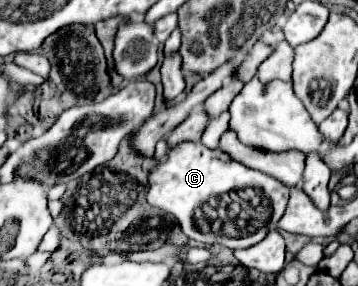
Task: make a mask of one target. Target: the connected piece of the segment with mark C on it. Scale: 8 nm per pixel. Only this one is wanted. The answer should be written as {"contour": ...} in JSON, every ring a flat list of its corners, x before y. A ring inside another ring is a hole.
{"contour":[[180,143,174,149,170,149,168,161,156,165,150,171,148,179,150,179,148,203,174,215,188,237,206,237,206,233,202,233,196,225,196,209,200,209,210,197,250,189,252,191,250,197,258,197,258,201,262,199,262,205,278,205,278,219,284,215,290,197,290,189,280,181,260,171,248,169,246,165,230,159,230,155,224,153,222,149,208,149,202,143]]}

